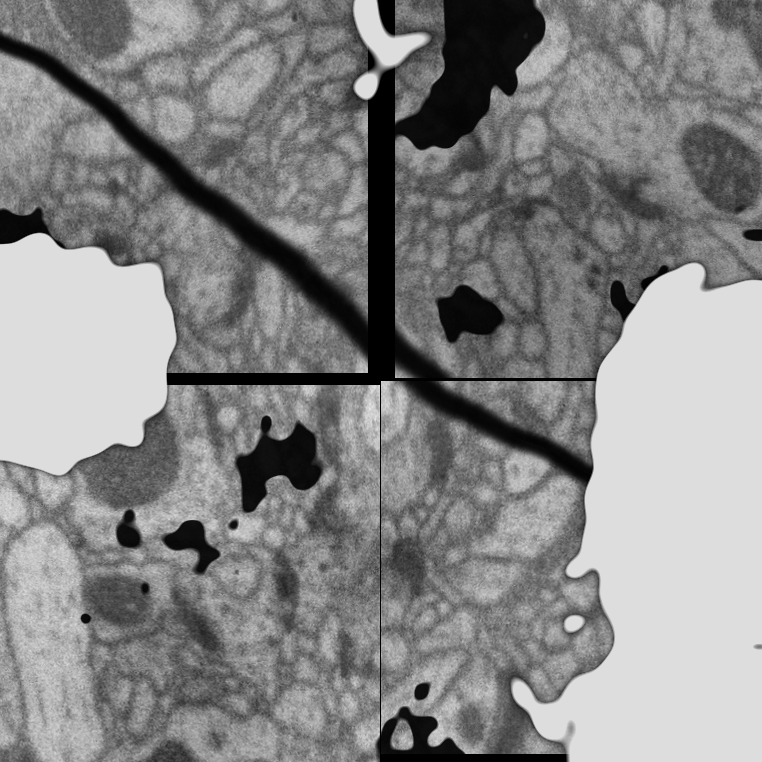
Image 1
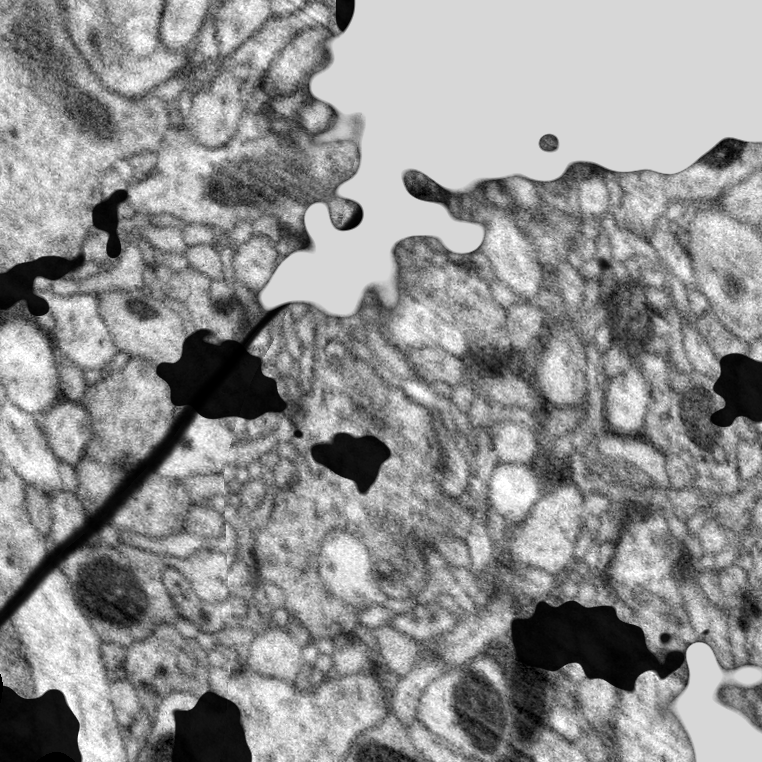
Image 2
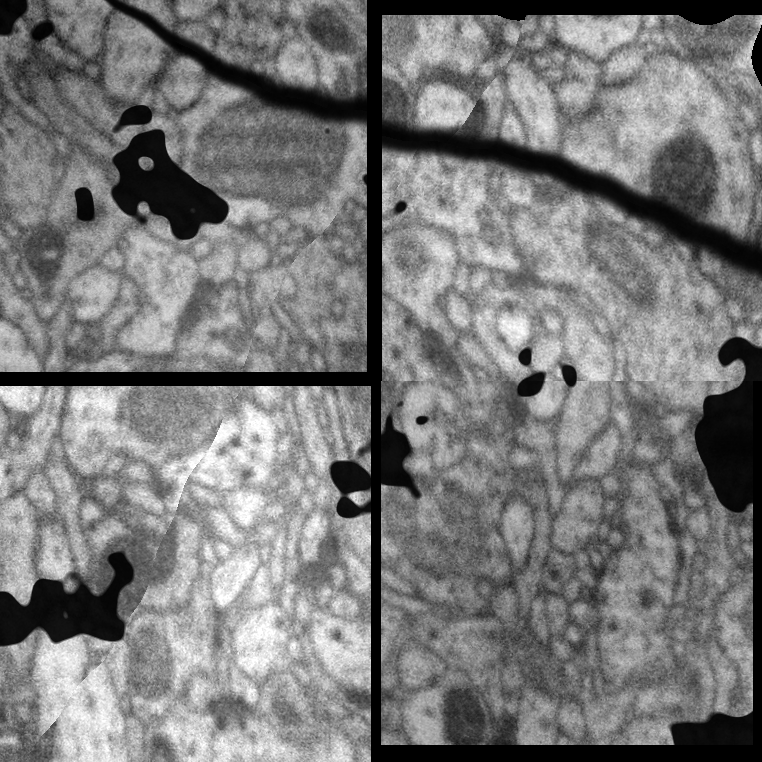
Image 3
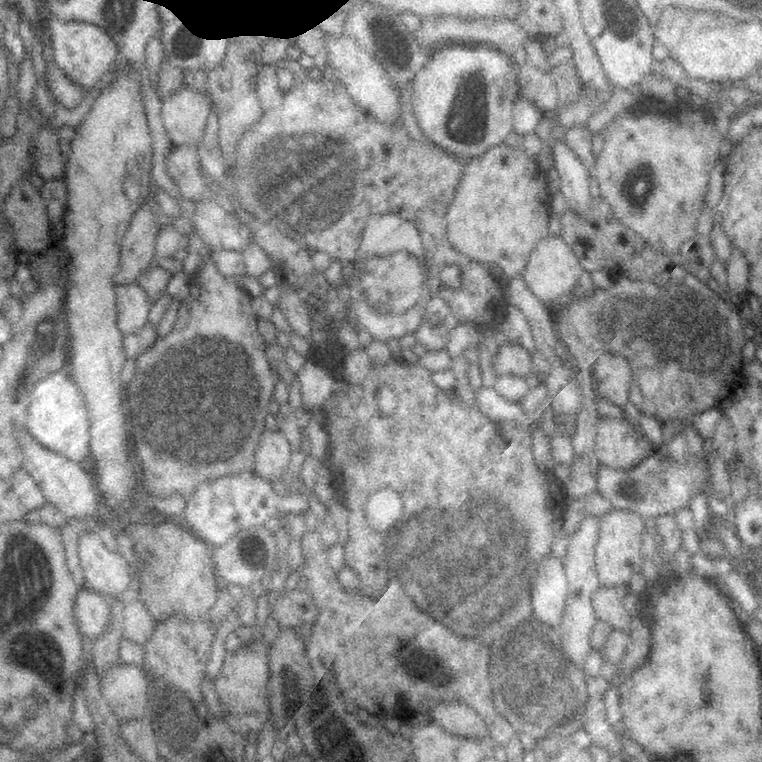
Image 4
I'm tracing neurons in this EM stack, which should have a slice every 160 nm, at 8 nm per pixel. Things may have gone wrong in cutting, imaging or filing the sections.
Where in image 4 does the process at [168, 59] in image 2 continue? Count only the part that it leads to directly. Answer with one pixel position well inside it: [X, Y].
[84, 51]

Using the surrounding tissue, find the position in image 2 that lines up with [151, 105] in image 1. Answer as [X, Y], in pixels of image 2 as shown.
[187, 120]

